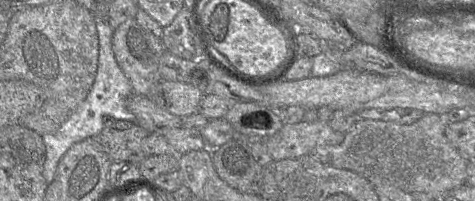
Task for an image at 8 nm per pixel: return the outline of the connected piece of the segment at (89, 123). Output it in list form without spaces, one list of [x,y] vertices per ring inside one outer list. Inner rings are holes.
[[[95,16],[95,23],[99,40],[99,56],[98,68],[93,85],[86,98],[56,132],[42,135],[46,147],[43,176],[47,185],[53,181],[58,163],[67,150],[73,144],[86,138],[95,138],[102,130],[104,122],[107,119],[136,121],[134,114],[126,107],[127,98],[134,92],[129,79],[118,65],[112,49],[114,29],[103,16]]]

